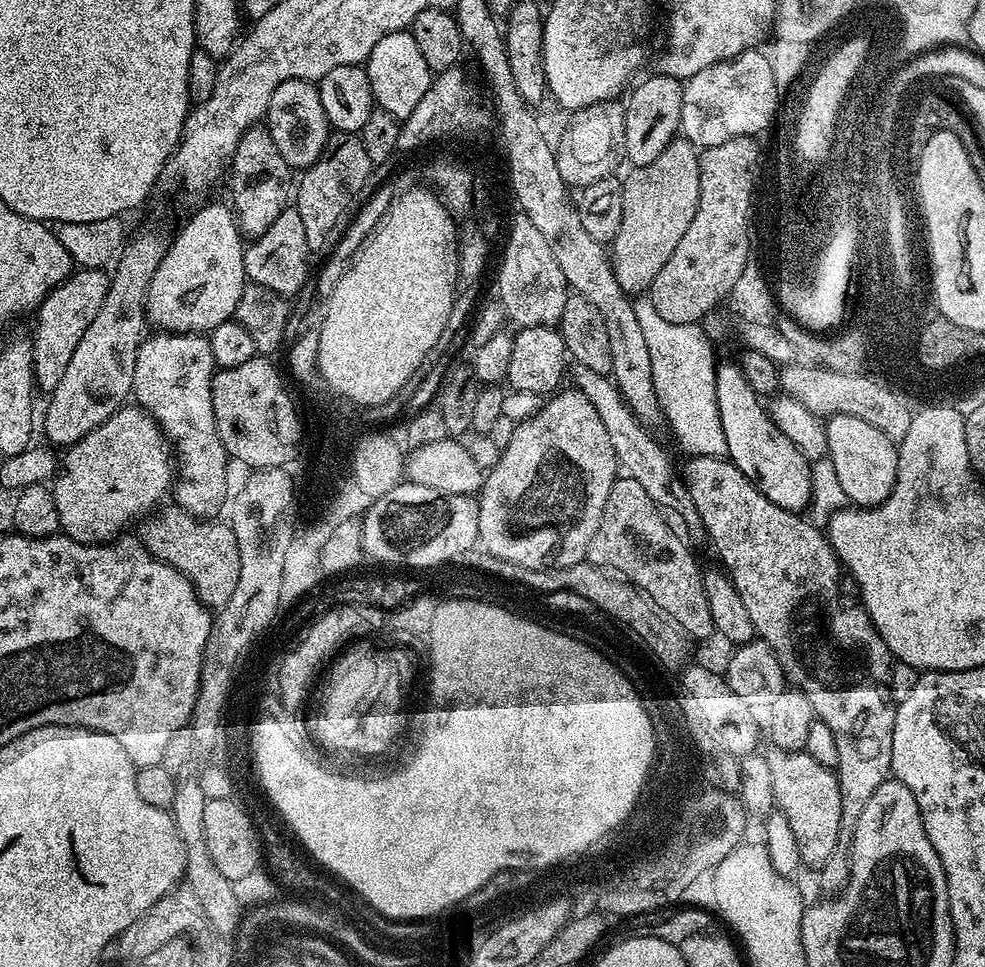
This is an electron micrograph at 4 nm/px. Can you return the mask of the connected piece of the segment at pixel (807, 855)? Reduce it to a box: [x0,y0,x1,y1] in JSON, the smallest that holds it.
[767,751,842,870]

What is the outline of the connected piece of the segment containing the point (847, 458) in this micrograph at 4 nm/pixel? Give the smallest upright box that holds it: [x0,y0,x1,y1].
[826,415,898,508]

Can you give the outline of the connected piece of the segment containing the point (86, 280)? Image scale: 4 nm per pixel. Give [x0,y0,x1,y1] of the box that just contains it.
[30,268,109,394]

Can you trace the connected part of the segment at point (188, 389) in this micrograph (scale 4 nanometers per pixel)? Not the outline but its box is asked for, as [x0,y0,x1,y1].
[132,331,228,518]

